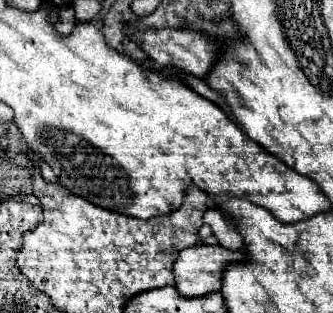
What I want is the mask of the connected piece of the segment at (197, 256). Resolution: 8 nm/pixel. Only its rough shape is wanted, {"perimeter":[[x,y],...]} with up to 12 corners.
{"perimeter":[[220,245],[184,249],[174,263],[184,297],[220,291],[224,269],[244,251]]}

